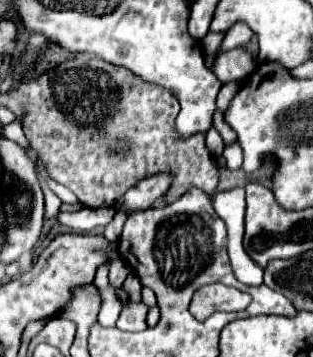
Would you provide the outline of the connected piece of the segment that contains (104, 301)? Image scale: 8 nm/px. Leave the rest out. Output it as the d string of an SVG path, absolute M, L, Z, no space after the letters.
M109 265L100 266L99 272L95 276L95 282L93 282L101 294L101 310L99 310L99 318L97 318L101 326L115 326L119 310L129 300L129 294L123 288L109 286L108 274Z

